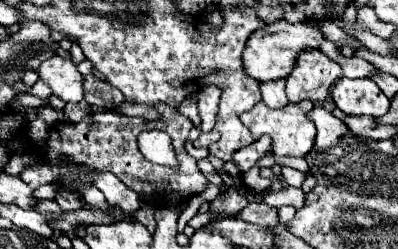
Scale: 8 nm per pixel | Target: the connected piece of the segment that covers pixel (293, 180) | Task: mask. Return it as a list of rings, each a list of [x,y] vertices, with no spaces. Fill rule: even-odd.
[[[282,167],[281,174],[284,176],[287,183],[293,187],[301,187],[302,181],[304,180],[303,177],[305,177],[305,175],[302,175],[302,172],[290,167]]]

